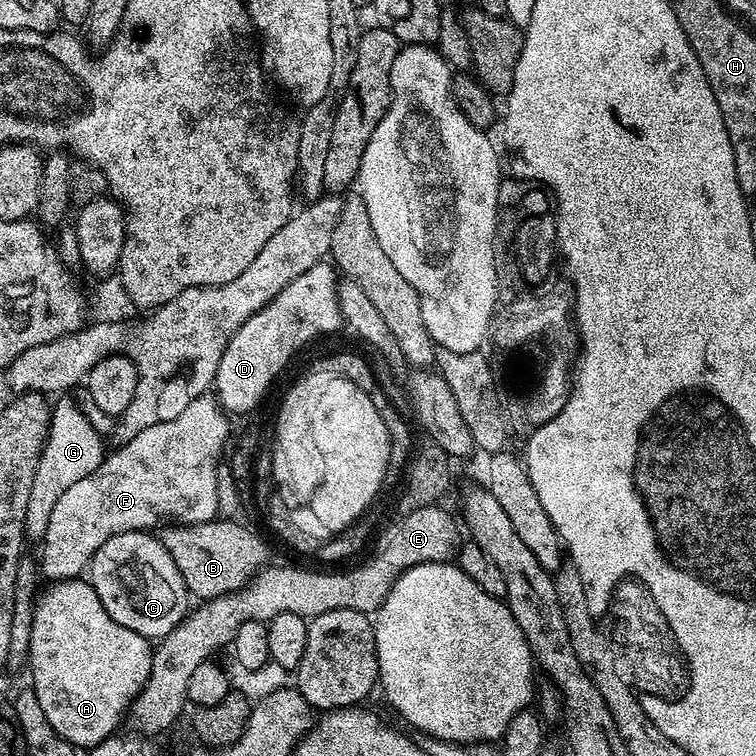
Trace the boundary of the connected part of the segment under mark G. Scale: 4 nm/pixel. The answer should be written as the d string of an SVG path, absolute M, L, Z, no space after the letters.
M68 394L61 395L57 399L60 401L51 405L48 441L44 443L44 453L40 455L38 470L34 474L34 486L30 490L30 502L26 506L24 531L29 541L43 541L46 526L50 522L50 512L54 510L58 498L62 498L62 494L66 494L74 482L86 478L86 474L94 474L106 455L106 447L100 441L91 418L70 397Z

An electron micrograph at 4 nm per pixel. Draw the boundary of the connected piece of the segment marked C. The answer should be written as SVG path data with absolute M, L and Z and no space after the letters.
M151 531L123 532L106 542L94 554L90 565L90 582L102 598L102 606L106 606L106 614L114 618L126 630L134 630L149 638L162 638L170 634L184 621L190 611L190 593L186 582L182 582L182 574L178 574L178 566L174 566L174 558L162 546L162 542Z

